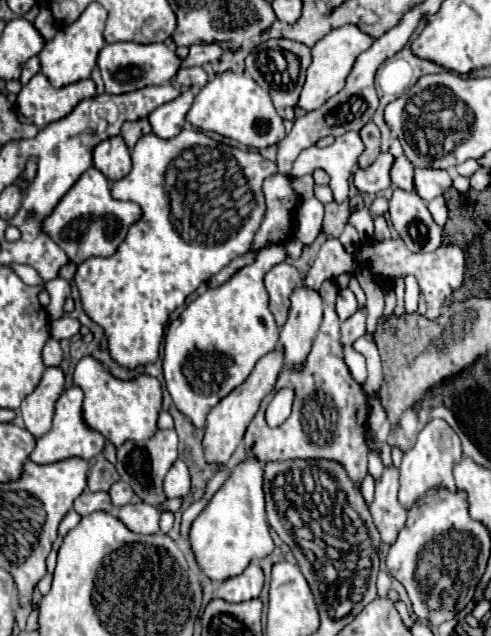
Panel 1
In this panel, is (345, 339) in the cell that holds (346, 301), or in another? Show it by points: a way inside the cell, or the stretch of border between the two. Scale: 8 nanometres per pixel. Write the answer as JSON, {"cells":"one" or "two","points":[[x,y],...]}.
{"cells":"two","points":[[341,322],[344,322],[346,321],[346,319],[352,317],[352,315],[355,315],[360,310],[360,308]]}

